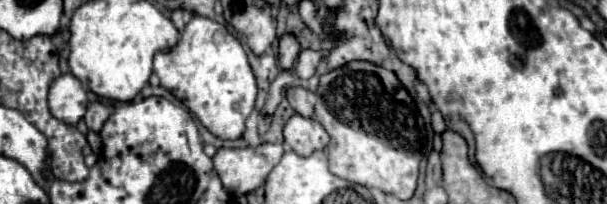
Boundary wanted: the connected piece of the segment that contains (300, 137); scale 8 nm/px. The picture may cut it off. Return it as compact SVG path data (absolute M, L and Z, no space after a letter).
M299 114L285 124L283 136L285 144L299 156L311 156L315 150L325 150L329 142L329 134L317 120L303 118Z

